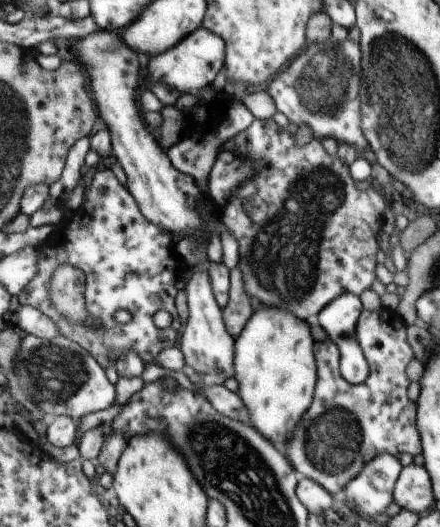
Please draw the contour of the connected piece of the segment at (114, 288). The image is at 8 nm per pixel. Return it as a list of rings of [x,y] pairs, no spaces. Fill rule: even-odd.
[[[89,150],[86,155],[85,169],[97,167],[89,189],[85,192],[84,202],[77,213],[69,219],[55,222],[50,236],[35,247],[38,250],[37,273],[17,294],[20,305],[32,305],[42,311],[56,324],[61,336],[74,340],[99,363],[99,366],[112,369],[116,359],[128,351],[140,355],[144,363],[155,363],[156,357],[167,348],[173,348],[180,337],[182,320],[176,310],[175,296],[177,281],[181,280],[189,265],[177,253],[172,233],[147,221],[134,196],[124,186],[113,170],[100,166],[102,159],[98,153]],[[101,187],[106,189],[101,193]],[[165,309],[172,317],[171,324],[159,328],[153,322],[153,315]],[[116,311],[129,311],[132,319],[128,323],[118,323],[113,315]]]

